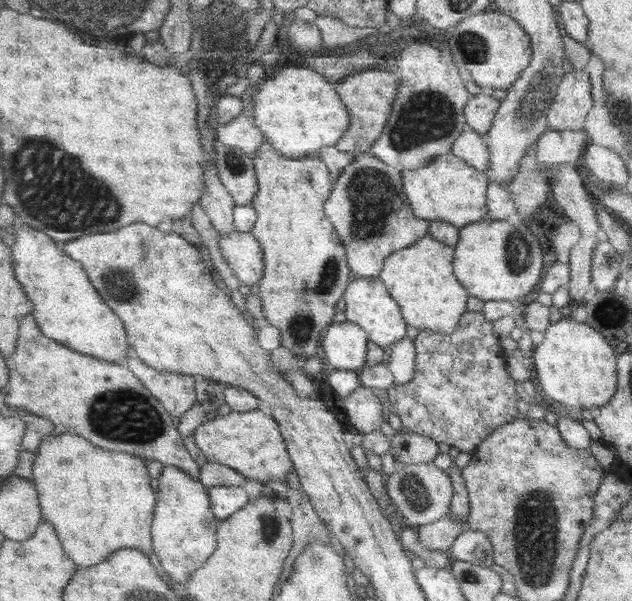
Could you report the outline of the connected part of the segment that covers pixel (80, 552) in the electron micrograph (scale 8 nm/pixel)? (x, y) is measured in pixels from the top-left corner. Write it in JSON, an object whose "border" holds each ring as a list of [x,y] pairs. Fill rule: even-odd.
{"border":[[[52,433],[36,452],[33,465],[35,485],[38,487],[45,521],[57,527],[66,552],[81,566],[98,566],[122,548],[137,548],[147,555],[155,552],[153,524],[157,516],[158,495],[152,488],[148,461],[135,454],[104,450],[81,434]]]}

